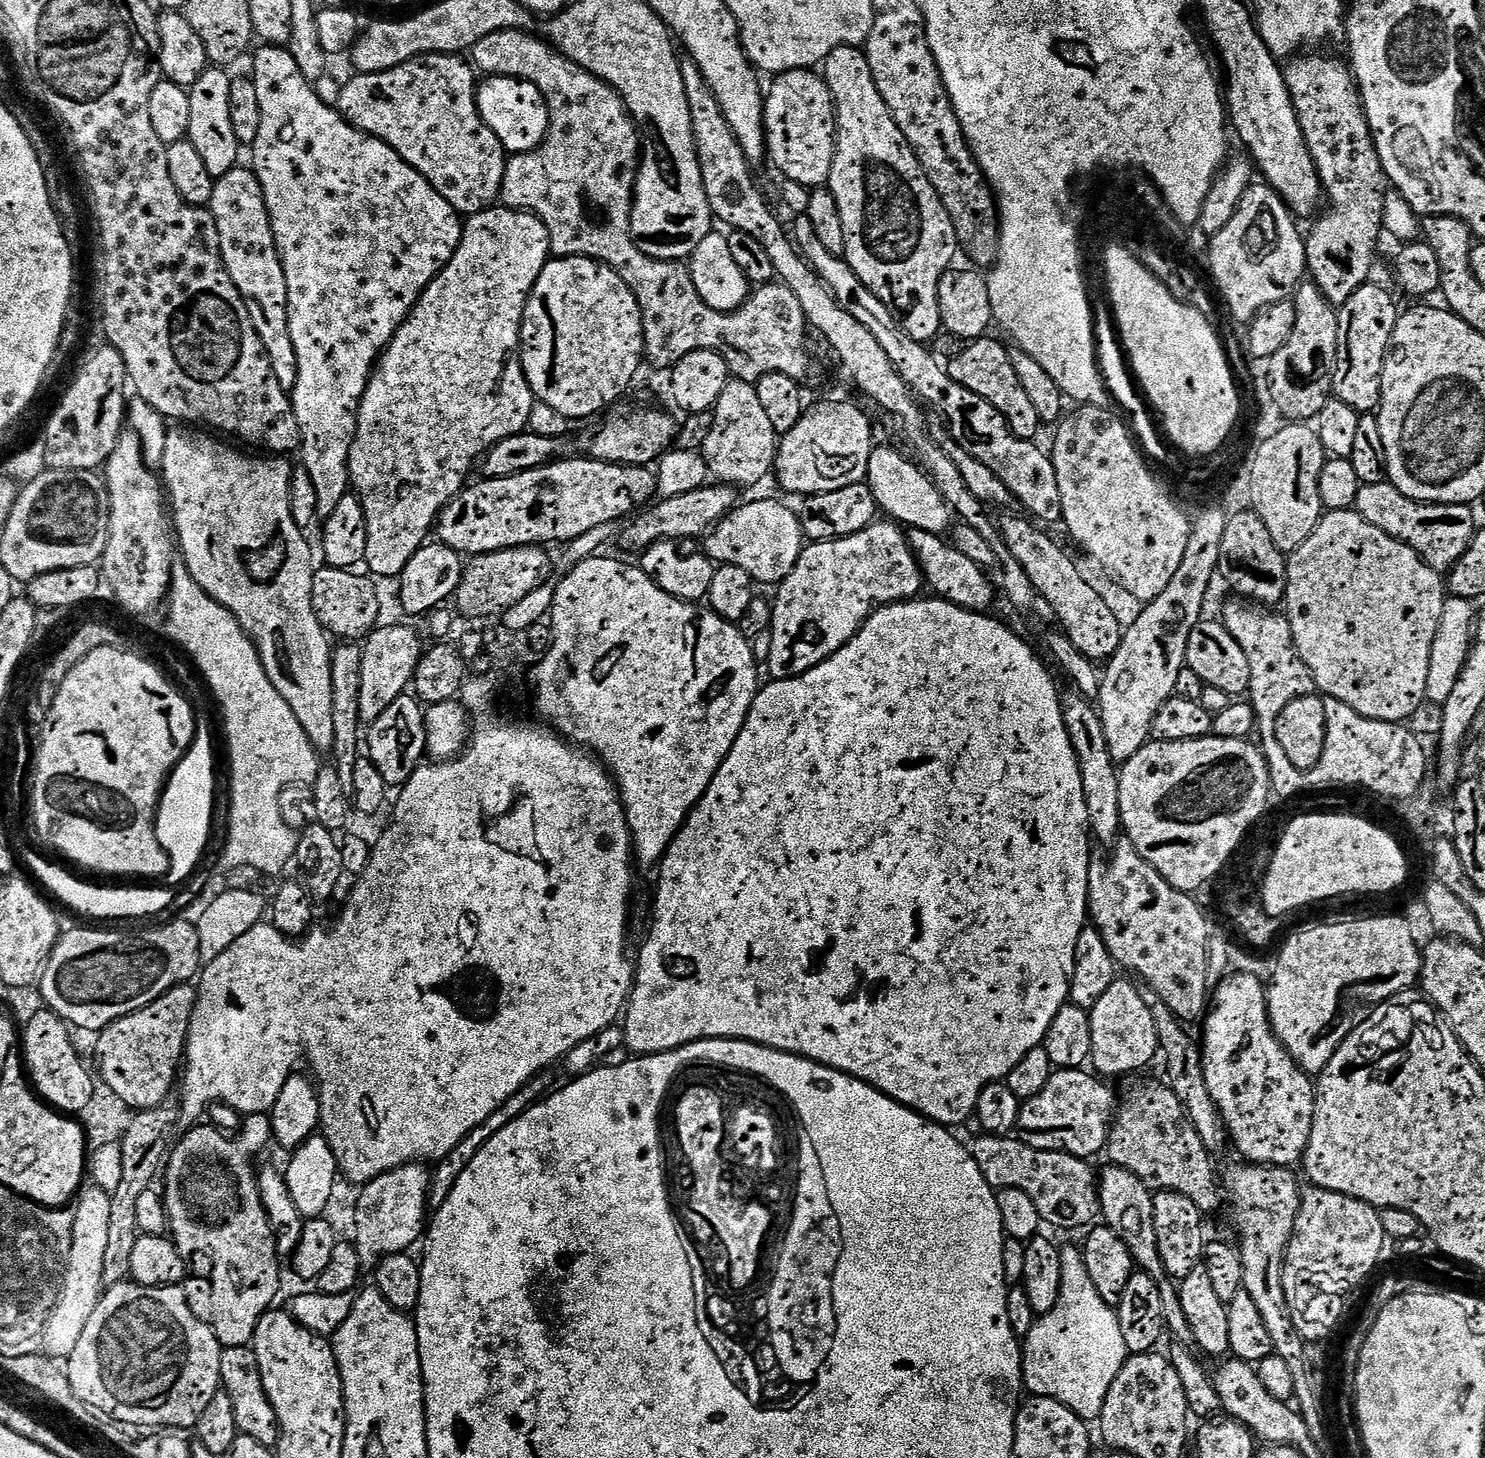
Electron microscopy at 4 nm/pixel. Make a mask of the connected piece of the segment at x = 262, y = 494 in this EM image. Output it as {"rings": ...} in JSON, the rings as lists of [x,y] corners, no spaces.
{"rings":[[[180,426],[177,432],[169,431],[165,435],[166,450],[161,464],[162,478],[166,483],[166,490],[170,499],[170,512],[174,517],[174,536],[178,541],[178,548],[184,551],[183,565],[191,573],[192,577],[204,590],[208,596],[214,598],[224,608],[229,608],[234,614],[234,618],[242,626],[242,630],[252,639],[252,645],[256,648],[256,653],[260,655],[262,666],[278,694],[294,710],[294,718],[306,730],[306,738],[317,750],[317,753],[331,753],[334,746],[334,690],[332,689],[332,656],[333,645],[328,645],[330,636],[320,624],[319,618],[311,606],[311,586],[314,565],[312,566],[312,548],[308,545],[305,533],[294,522],[294,515],[291,513],[291,478],[294,471],[293,465],[288,465],[284,458],[268,458],[272,460],[259,460],[256,456],[243,456],[236,448],[231,448],[223,439],[209,434],[204,430],[193,430],[188,426]]]}

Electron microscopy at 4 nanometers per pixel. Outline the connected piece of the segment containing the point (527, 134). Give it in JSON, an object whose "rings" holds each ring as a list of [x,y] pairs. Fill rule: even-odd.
{"rings":[[[509,76],[481,79],[476,90],[476,105],[486,126],[490,126],[502,142],[505,153],[534,150],[548,135],[548,103],[538,86],[528,80],[515,80]]]}

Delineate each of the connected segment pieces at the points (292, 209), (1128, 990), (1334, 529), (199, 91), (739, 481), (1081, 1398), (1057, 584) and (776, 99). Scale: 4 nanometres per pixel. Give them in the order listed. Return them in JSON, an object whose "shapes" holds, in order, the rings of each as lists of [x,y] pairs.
{"shapes":[[[[264,44],[255,49],[256,57],[252,60],[252,72],[250,71],[250,78],[254,82],[254,90],[258,90],[258,106],[262,110],[262,123],[258,125],[258,138],[250,146],[252,152],[251,167],[256,173],[258,182],[262,186],[262,194],[266,198],[266,210],[270,214],[270,226],[274,230],[274,242],[276,249],[280,255],[282,262],[282,270],[286,274],[286,290],[288,291],[288,321],[290,322],[290,338],[294,342],[294,354],[298,358],[298,374],[296,375],[296,385],[290,389],[290,399],[292,402],[292,409],[298,418],[298,426],[300,427],[300,447],[298,449],[298,456],[301,456],[302,466],[310,474],[310,479],[314,482],[314,489],[317,494],[317,510],[321,517],[328,517],[338,502],[350,492],[350,477],[348,475],[348,459],[350,458],[350,450],[352,443],[356,437],[356,419],[360,414],[360,403],[364,398],[364,391],[368,388],[368,382],[372,378],[372,373],[380,359],[384,355],[384,349],[387,348],[388,343],[394,338],[394,334],[402,326],[404,319],[412,312],[412,307],[420,301],[420,295],[424,290],[430,286],[432,279],[436,277],[441,270],[450,262],[450,258],[456,253],[456,247],[460,245],[460,236],[464,233],[464,224],[462,223],[461,213],[457,212],[454,206],[450,206],[450,202],[446,202],[446,198],[442,198],[442,194],[438,194],[438,190],[434,190],[434,186],[430,186],[430,182],[422,174],[418,174],[418,170],[414,170],[407,164],[407,162],[393,150],[386,142],[382,142],[373,136],[367,136],[365,132],[355,128],[353,124],[349,124],[339,111],[333,105],[322,102],[322,98],[316,92],[313,81],[306,79],[303,76],[302,70],[298,66],[298,62],[291,54],[287,47],[277,46],[275,44]]],[[[1117,978],[1110,986],[1110,990],[1106,990],[1106,994],[1102,994],[1102,998],[1098,998],[1096,1005],[1090,1009],[1090,1015],[1092,1017],[1092,1058],[1090,1064],[1101,1077],[1124,1076],[1127,1072],[1136,1072],[1139,1068],[1146,1067],[1155,1056],[1157,1059],[1160,1043],[1154,1026],[1154,1018],[1146,1003],[1143,1002],[1140,988],[1137,985],[1132,985],[1124,978]]],[[[1349,510],[1347,512],[1325,511],[1321,515],[1318,526],[1298,550],[1294,550],[1287,557],[1288,563],[1288,585],[1282,601],[1283,611],[1290,622],[1290,630],[1294,634],[1294,646],[1306,662],[1306,666],[1312,675],[1312,683],[1317,689],[1325,693],[1325,697],[1346,702],[1358,714],[1362,714],[1371,720],[1381,720],[1391,724],[1406,722],[1414,714],[1414,710],[1423,704],[1428,695],[1428,679],[1430,678],[1430,654],[1434,646],[1434,638],[1438,634],[1438,622],[1442,618],[1444,601],[1446,599],[1446,584],[1441,573],[1433,570],[1426,561],[1408,544],[1396,540],[1393,536],[1387,536],[1378,526],[1366,522],[1359,512]]],[[[220,66],[209,67],[207,72],[194,82],[188,93],[190,98],[190,126],[187,139],[191,140],[194,150],[202,154],[202,162],[206,162],[206,170],[210,170],[213,178],[219,178],[231,168],[237,167],[242,145],[234,134],[234,122],[230,122],[230,86],[233,77],[227,76]]],[[[729,379],[712,413],[713,429],[702,449],[709,473],[717,481],[736,488],[756,486],[768,474],[770,476],[775,467],[778,433],[767,417],[755,385]]],[[[1063,1243],[1060,1249],[1062,1258],[1062,1290],[1054,1309],[1034,1320],[1022,1344],[1022,1382],[1032,1396],[1052,1397],[1074,1410],[1086,1422],[1099,1419],[1104,1409],[1106,1394],[1113,1385],[1114,1378],[1122,1370],[1130,1353],[1122,1336],[1119,1313],[1113,1305],[1106,1303],[1098,1293],[1086,1270],[1083,1251],[1076,1245]]],[[[1027,515],[1008,516],[999,521],[999,530],[1004,536],[1011,554],[1022,564],[1030,582],[1036,588],[1036,595],[1045,605],[1053,608],[1055,623],[1086,654],[1086,658],[1097,662],[1107,661],[1118,650],[1122,629],[1112,611],[1102,602],[1081,575],[1078,574],[1075,559],[1052,536],[1043,532],[1039,523],[1033,522]]],[[[802,68],[779,73],[773,80],[776,81],[770,86],[767,85],[764,97],[764,139],[767,159],[770,164],[772,160],[773,166],[781,172],[784,180],[793,180],[809,190],[827,185],[836,153],[836,106],[832,102],[831,90],[824,83],[823,75]]]]}

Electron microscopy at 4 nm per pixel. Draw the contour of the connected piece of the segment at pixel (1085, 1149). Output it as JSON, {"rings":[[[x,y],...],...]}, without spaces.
{"rings":[[[1061,1068],[1053,1071],[1045,1088],[1020,1105],[1018,1132],[1024,1143],[1038,1150],[1065,1152],[1071,1156],[1093,1158],[1099,1152],[1101,1155],[1108,1147],[1108,1135],[1118,1111],[1117,1093],[1112,1093],[1103,1083],[1107,1084],[1088,1070]]]}

